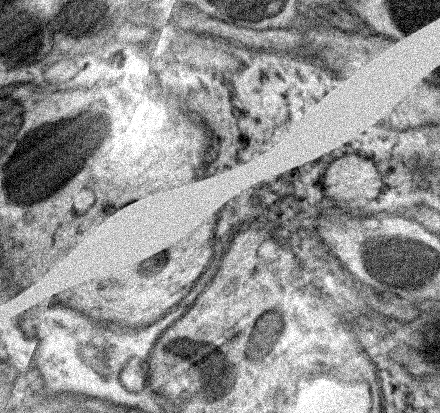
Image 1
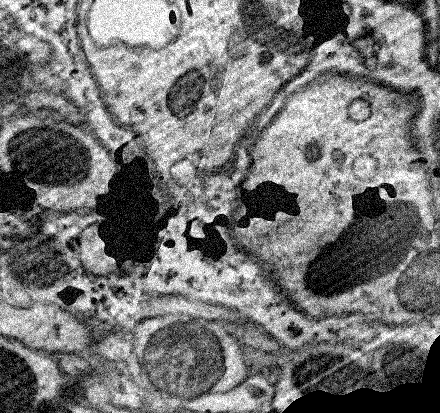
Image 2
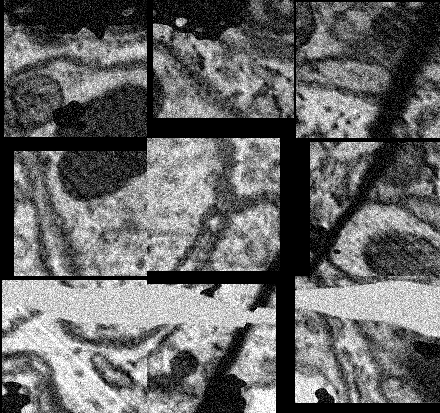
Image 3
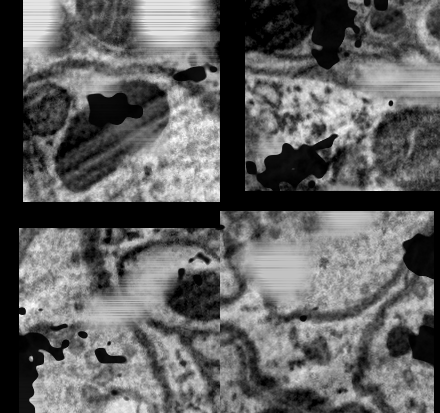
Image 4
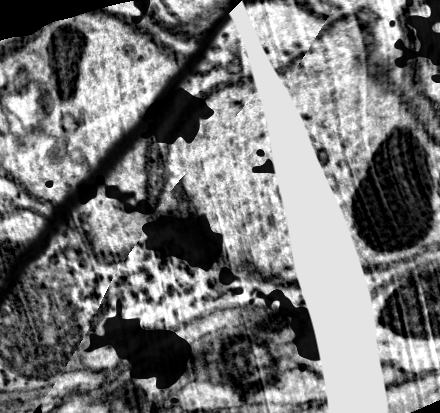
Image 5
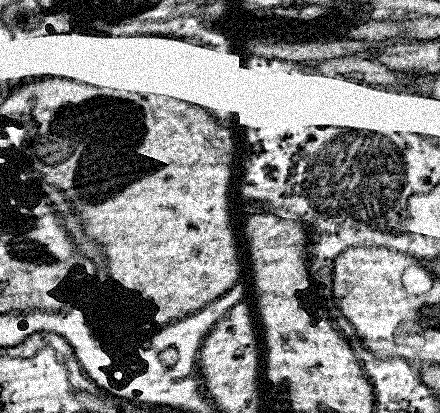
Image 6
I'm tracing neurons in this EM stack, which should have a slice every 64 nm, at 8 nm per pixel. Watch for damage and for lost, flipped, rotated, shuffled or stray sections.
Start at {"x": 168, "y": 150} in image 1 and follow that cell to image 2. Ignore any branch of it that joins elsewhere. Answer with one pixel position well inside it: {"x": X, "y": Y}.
{"x": 340, "y": 146}

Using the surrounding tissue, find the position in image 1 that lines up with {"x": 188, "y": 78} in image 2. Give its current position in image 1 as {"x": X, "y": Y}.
{"x": 266, "y": 340}

